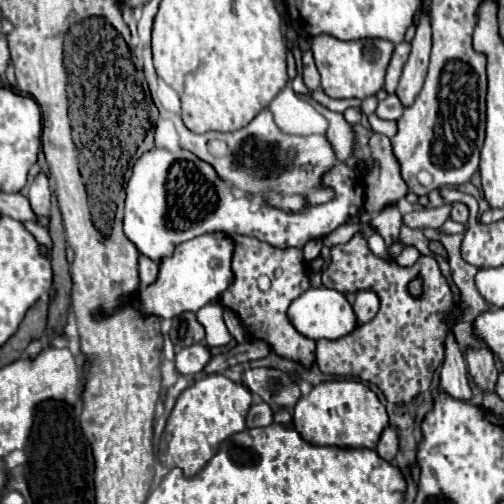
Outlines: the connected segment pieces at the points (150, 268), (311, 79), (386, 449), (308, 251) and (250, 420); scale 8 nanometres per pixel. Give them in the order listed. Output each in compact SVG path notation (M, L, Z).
M140 255L140 281L142 281L142 287L148 287L156 281L156 275L158 275L158 265L154 261L150 261L148 257Z
M306 51L302 55L302 65L304 65L304 85L310 89L310 91L316 91L320 89L320 73L316 71L316 65L314 65L314 59L312 59L312 51Z
M386 427L380 441L378 441L378 447L376 447L376 453L384 459L384 461L392 461L396 457L396 451L398 451L398 435L396 435L396 429L394 427Z
M312 239L312 243L306 243L304 245L304 259L306 261L312 261L312 259L316 259L318 255L320 255L320 249L322 249L322 241L318 241L318 239Z
M264 401L254 403L246 415L246 427L254 429L254 427L266 427L272 423L272 415L274 411L270 409L270 405L266 405Z

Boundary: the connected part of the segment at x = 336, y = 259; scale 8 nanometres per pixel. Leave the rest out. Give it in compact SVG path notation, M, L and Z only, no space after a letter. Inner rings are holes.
M356 233L344 245L334 245L330 249L330 257L332 257L332 263L322 273L322 285L328 287L328 289L336 289L344 295L364 291L364 289L372 289L380 299L380 311L372 321L368 321L366 325L352 331L352 335L344 335L344 339L334 339L334 341L320 339L316 343L316 363L318 363L320 371L326 373L326 375L346 375L346 377L358 377L362 381L374 383L382 389L382 393L386 395L386 399L390 403L412 401L418 393L422 393L430 387L430 379L432 379L434 371L442 365L444 337L446 337L446 331L448 331L446 317L448 317L448 311L452 311L452 305L454 305L452 289L446 283L446 279L442 277L436 259L432 255L422 255L412 267L400 267L394 261L386 261L386 259L376 257L370 251L366 237L362 233ZM418 275L424 279L424 295L420 299L412 299L408 295L406 285Z

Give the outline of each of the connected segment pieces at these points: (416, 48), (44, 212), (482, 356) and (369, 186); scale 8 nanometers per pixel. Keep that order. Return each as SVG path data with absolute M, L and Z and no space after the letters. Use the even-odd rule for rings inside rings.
M426 11L422 13L420 25L416 27L416 37L412 41L412 53L404 65L400 85L396 89L396 95L404 107L410 107L420 93L420 87L424 83L424 75L428 71L428 59L432 49L432 35L430 35L430 21Z
M40 173L28 189L28 201L36 217L48 217L50 213L50 181L44 173Z
M468 347L466 349L466 363L468 363L468 371L474 377L476 385L480 389L488 389L494 391L496 387L496 379L498 379L498 369L496 369L496 361L492 351L488 351L488 347Z
M372 133L368 147L372 169L364 179L364 209L378 213L388 203L398 203L408 193L408 187L400 175L400 163L392 155L390 139L382 133Z

